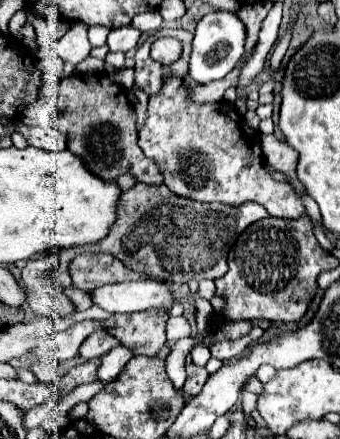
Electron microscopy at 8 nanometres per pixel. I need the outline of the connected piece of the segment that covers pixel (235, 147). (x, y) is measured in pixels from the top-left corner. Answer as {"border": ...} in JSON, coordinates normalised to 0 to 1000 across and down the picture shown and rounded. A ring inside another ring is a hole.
{"border":[[[485,178],[462,214],[438,219],[432,273],[409,296],[409,333],[432,360],[444,360],[485,405],[485,424],[521,442],[585,460],[650,460],[674,469],[709,469],[721,460],[756,460],[791,478],[797,492],[879,497],[897,474],[844,415],[815,415],[779,387],[768,346],[768,305],[744,296],[697,246],[662,228],[632,237],[579,237],[556,223],[562,200],[538,191],[538,178]]]}

